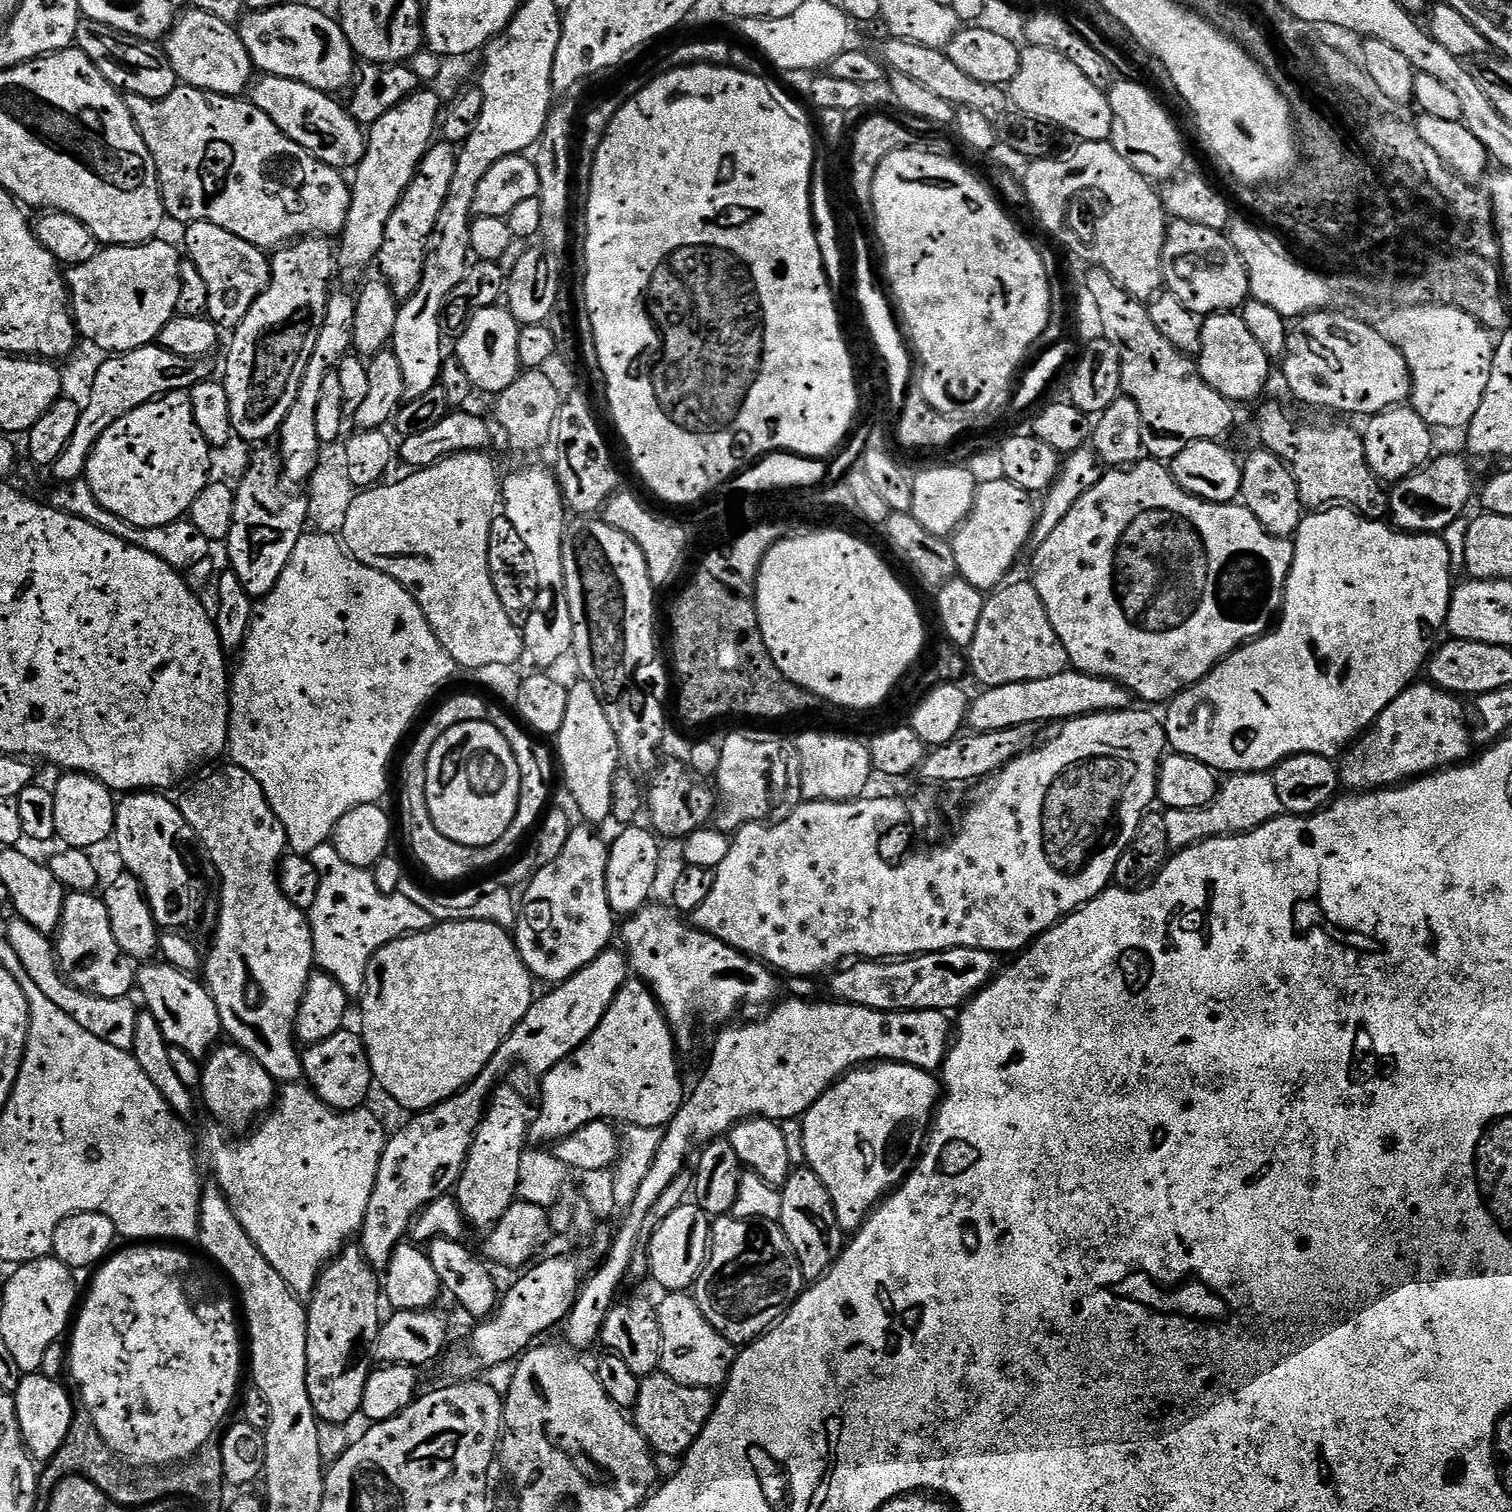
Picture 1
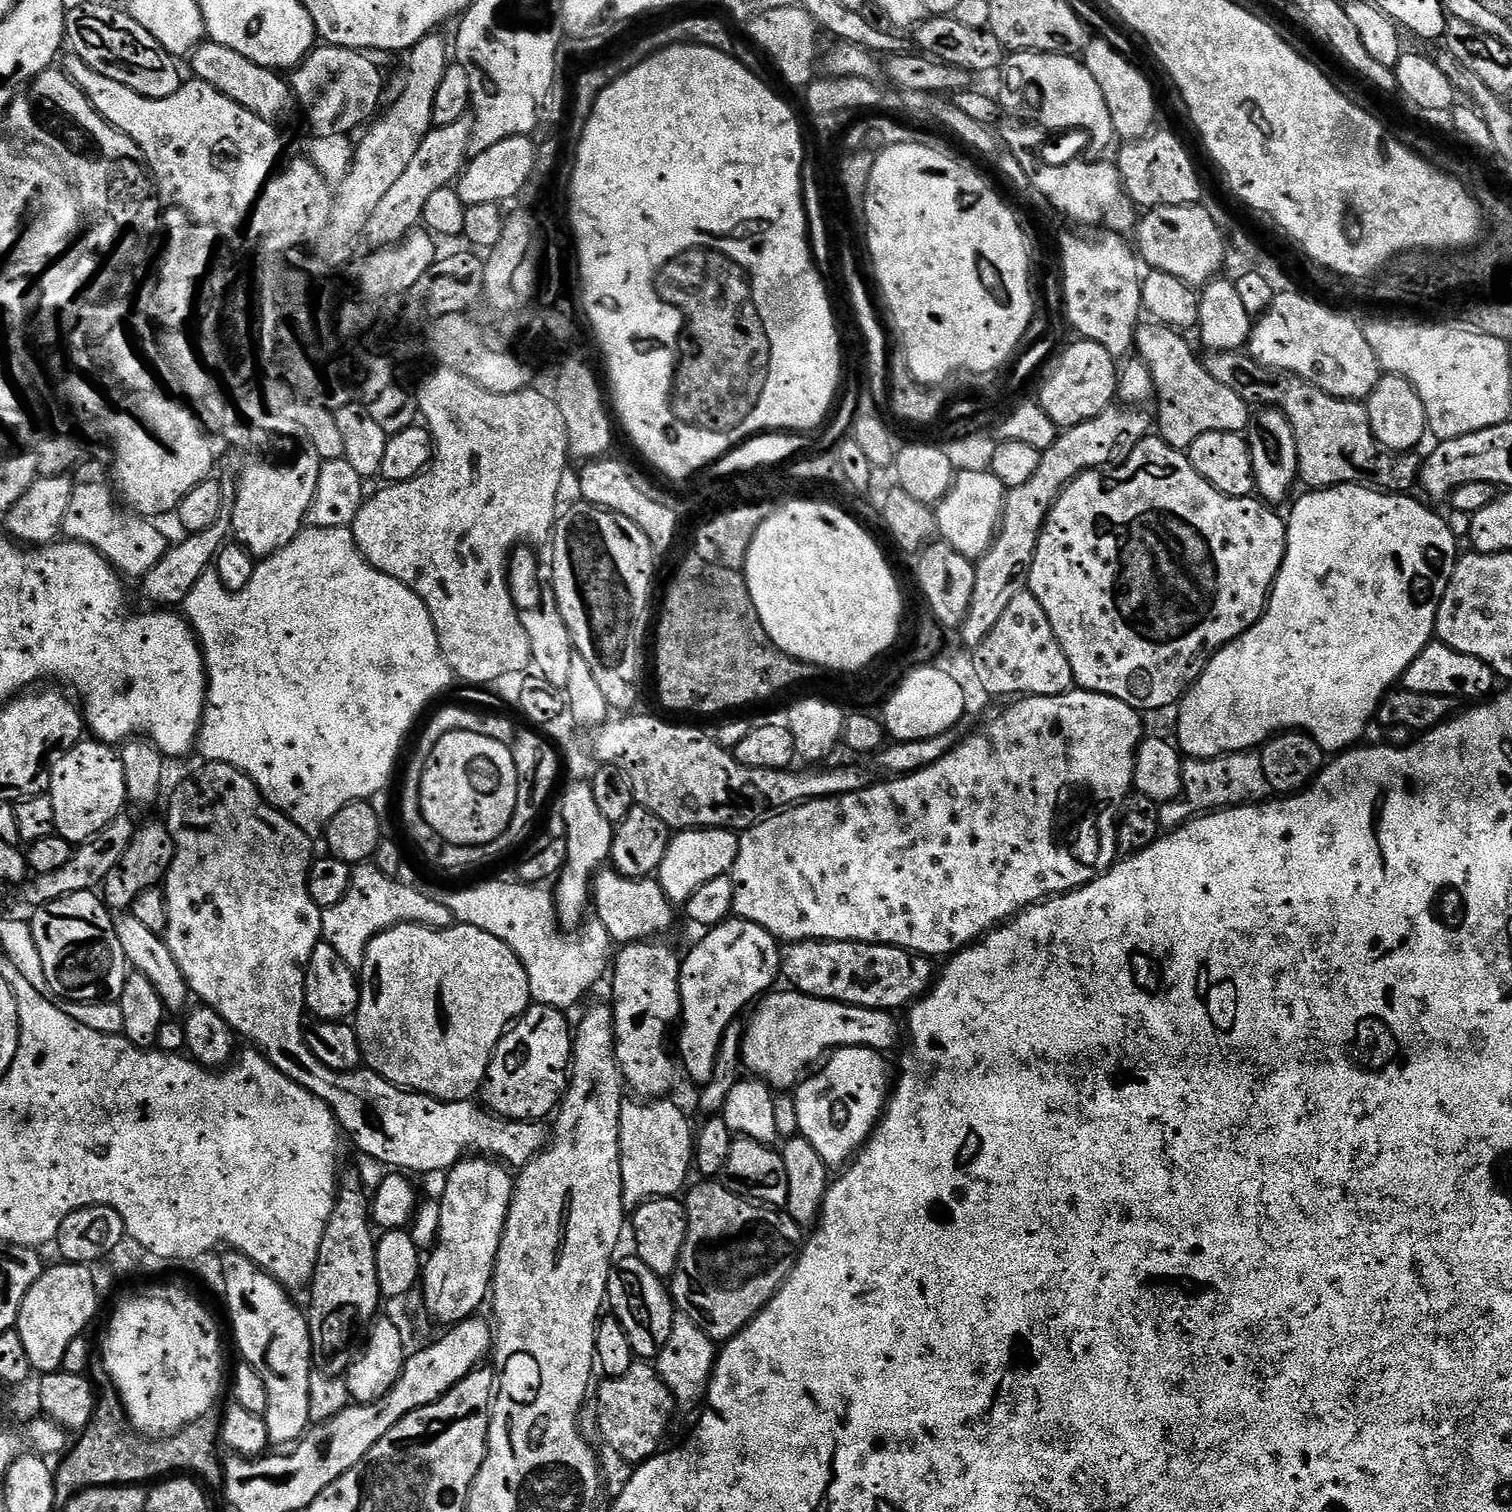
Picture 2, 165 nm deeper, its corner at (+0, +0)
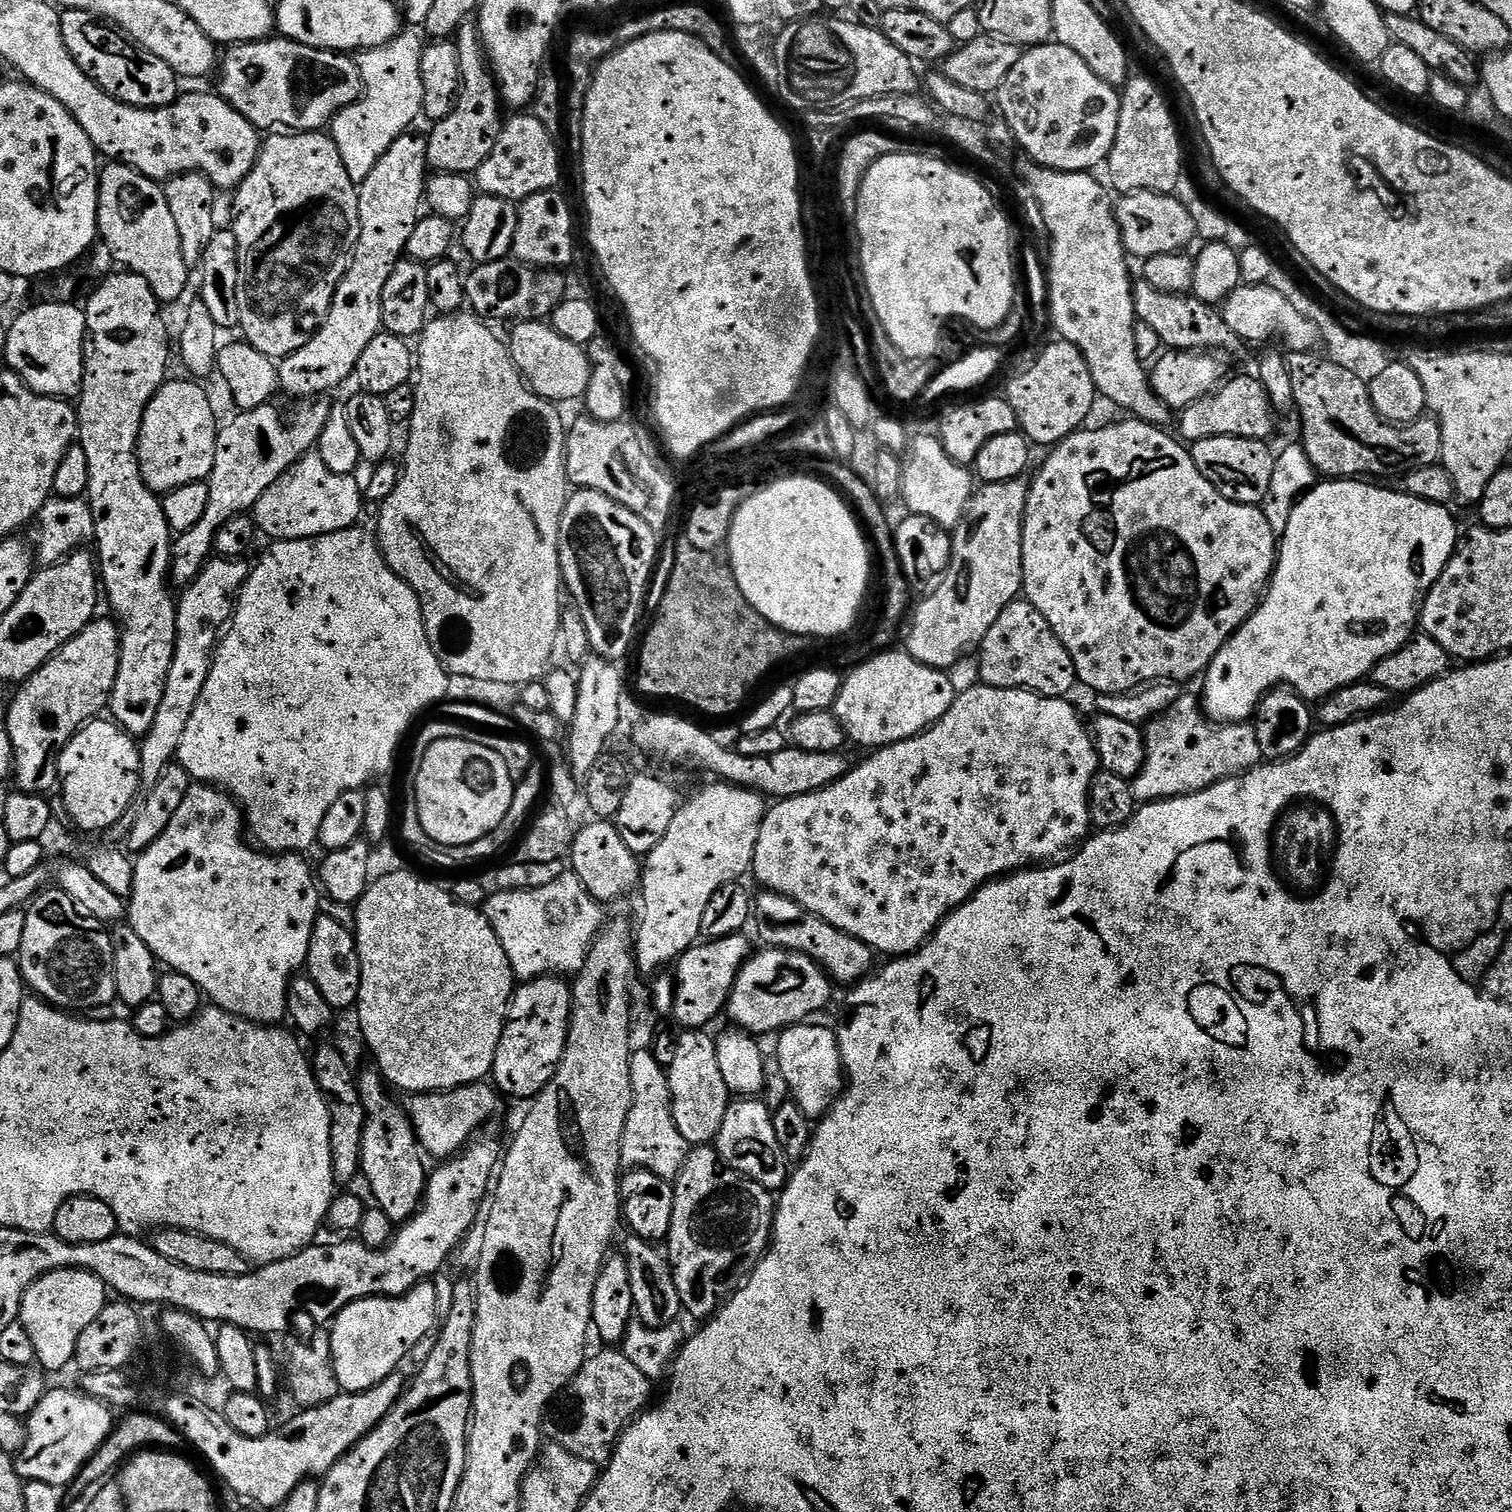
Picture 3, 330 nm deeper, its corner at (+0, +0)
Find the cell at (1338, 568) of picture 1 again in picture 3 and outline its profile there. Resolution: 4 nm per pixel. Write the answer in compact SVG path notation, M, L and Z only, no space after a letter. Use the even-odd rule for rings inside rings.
M1328 478L1317 483L1316 487L1301 496L1290 514L1290 522L1278 540L1278 559L1276 571L1261 599L1260 607L1252 613L1252 617L1218 650L1218 654L1209 662L1203 673L1204 700L1202 696L1202 711L1209 720L1218 724L1242 724L1251 721L1256 714L1260 699L1273 688L1287 686L1291 691L1309 702L1323 702L1338 692L1344 691L1352 684L1359 684L1365 678L1371 677L1372 671L1386 658L1390 658L1398 650L1402 650L1412 639L1418 628L1420 605L1424 603L1428 592L1438 582L1442 570L1450 562L1456 552L1458 531L1456 520L1448 513L1443 504L1431 504L1422 498L1408 496L1402 490L1391 492L1388 488L1379 488L1379 483L1365 482L1360 478Z

